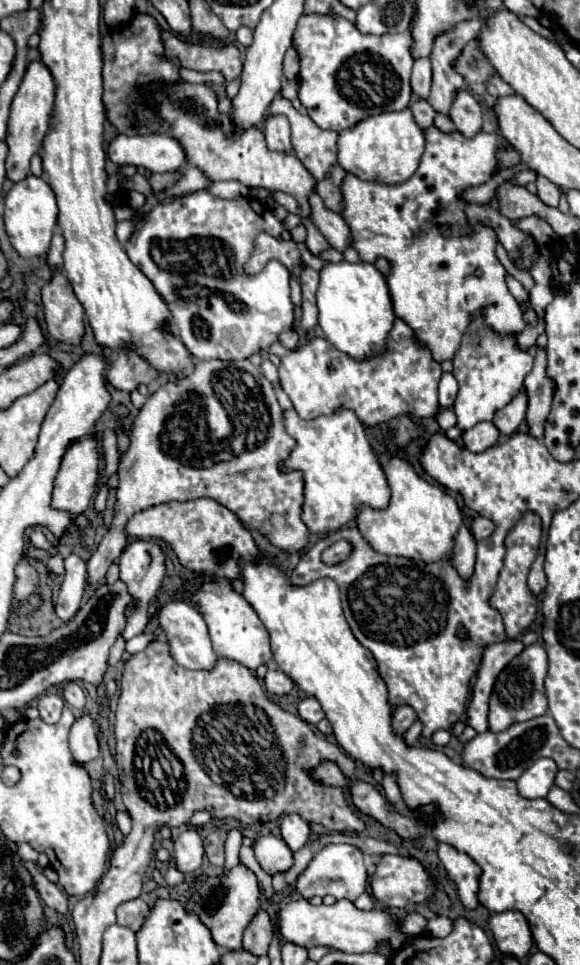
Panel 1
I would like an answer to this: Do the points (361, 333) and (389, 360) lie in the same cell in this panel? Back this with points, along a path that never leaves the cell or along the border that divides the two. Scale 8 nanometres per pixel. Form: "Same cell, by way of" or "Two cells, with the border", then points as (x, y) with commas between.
Two cells, with the border (339, 350), (357, 360), (382, 354), (386, 346), (387, 336), (393, 325)

